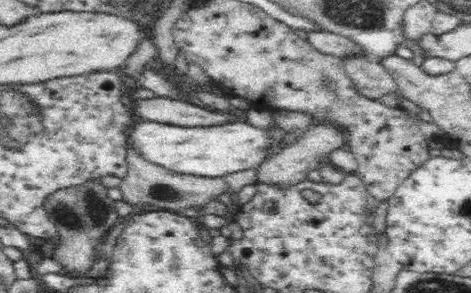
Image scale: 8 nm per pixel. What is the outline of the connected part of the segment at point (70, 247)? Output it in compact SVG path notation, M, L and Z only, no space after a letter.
M98 177L84 179L84 183L62 187L44 197L41 205L47 215L53 220L59 234L59 242L52 251L51 258L59 262L63 268L60 271L87 271L95 264L94 249L103 242L114 227L114 221L118 219L114 208L115 199L109 194L109 189L102 186Z

